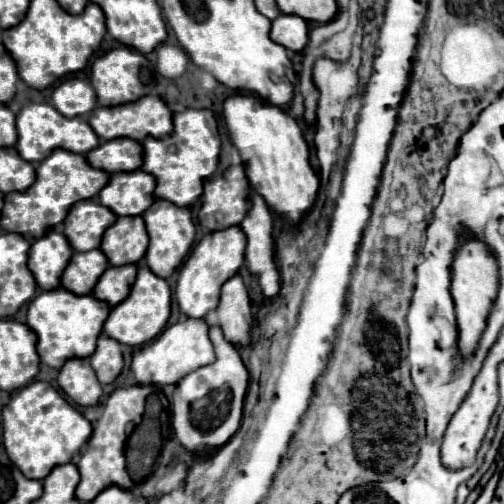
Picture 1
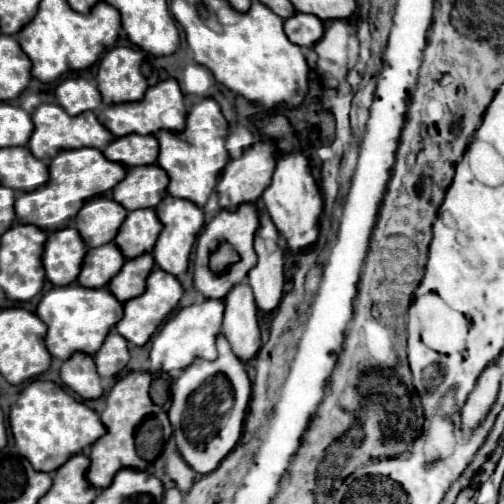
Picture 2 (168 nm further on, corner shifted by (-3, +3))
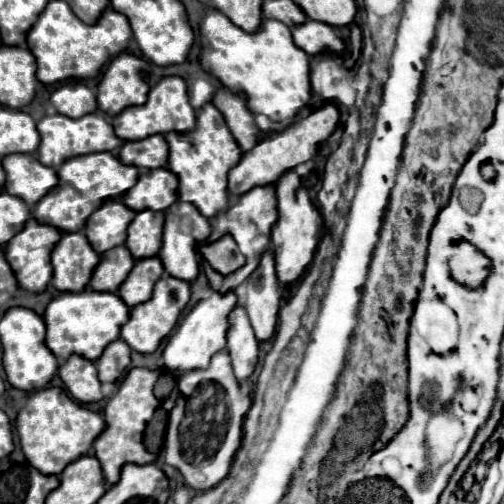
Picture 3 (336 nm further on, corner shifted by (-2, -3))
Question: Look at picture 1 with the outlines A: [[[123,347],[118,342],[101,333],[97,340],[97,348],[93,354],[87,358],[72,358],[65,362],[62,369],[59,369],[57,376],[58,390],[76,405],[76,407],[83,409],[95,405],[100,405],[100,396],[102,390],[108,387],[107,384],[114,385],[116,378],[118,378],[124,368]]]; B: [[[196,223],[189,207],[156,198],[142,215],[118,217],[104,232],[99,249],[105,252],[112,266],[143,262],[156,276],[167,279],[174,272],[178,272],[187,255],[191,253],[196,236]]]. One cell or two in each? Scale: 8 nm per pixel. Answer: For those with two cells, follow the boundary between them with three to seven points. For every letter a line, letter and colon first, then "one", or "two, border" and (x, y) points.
A: two, border (89, 359), (89, 365), (93, 369), (95, 377), (104, 387)
B: two, border (141, 215), (148, 236), (148, 245), (143, 262)

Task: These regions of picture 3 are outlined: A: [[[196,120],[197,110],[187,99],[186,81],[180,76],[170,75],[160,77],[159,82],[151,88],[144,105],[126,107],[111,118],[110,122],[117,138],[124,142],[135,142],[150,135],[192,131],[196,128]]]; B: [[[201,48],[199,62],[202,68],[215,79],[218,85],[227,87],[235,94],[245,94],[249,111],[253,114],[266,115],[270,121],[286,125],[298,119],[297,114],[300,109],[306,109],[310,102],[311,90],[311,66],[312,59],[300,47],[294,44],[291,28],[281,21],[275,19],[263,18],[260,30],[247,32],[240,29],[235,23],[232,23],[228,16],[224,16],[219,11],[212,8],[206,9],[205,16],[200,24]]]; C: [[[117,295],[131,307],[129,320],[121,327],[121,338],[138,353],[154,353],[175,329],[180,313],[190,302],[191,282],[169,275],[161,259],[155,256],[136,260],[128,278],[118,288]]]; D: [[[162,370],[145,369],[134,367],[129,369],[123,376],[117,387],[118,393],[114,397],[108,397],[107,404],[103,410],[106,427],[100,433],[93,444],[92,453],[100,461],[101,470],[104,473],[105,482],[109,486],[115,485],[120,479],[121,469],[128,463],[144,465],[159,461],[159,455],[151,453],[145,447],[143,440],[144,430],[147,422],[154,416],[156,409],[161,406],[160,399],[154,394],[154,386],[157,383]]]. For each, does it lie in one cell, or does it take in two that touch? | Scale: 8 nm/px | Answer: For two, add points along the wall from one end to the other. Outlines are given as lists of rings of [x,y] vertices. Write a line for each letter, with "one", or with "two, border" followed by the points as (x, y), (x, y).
A: one
B: one
C: two, border (164, 271), (154, 283), (152, 295), (143, 302), (131, 307)
D: one

